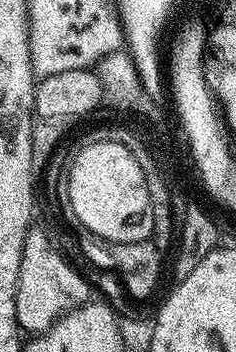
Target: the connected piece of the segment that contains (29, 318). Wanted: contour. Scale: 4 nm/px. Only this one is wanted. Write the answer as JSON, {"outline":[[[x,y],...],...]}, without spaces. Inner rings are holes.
{"outline":[[[33,227],[26,235],[16,284],[16,323],[28,335],[46,334],[61,318],[90,301],[83,275],[59,248],[48,249],[49,234],[41,229]]]}

